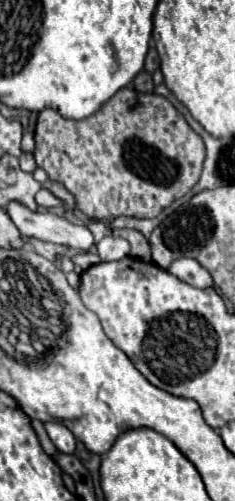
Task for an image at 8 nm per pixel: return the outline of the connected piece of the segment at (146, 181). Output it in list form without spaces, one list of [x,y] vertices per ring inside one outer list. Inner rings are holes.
[[[132,86],[116,92],[100,112],[84,120],[68,120],[54,110],[42,110],[38,114],[34,138],[36,164],[46,170],[50,180],[62,182],[74,194],[78,210],[96,220],[112,220],[112,216],[156,218],[174,200],[192,190],[200,180],[206,156],[204,140],[164,96],[154,92],[136,92]]]

